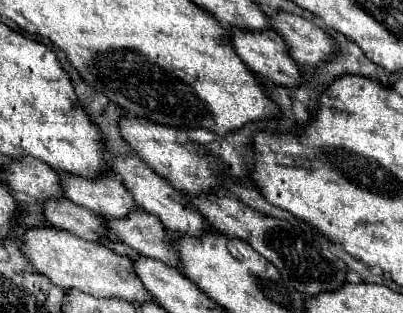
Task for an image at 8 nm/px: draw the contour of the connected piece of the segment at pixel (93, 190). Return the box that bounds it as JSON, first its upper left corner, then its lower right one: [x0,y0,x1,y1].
[62,175,138,219]

